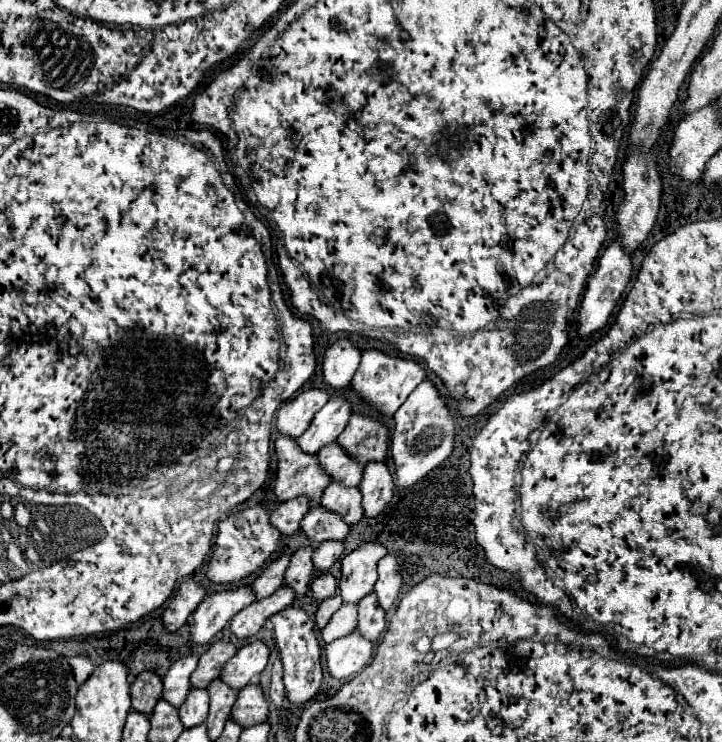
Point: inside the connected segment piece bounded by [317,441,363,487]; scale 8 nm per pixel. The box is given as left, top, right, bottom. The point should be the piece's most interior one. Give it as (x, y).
(332, 459)

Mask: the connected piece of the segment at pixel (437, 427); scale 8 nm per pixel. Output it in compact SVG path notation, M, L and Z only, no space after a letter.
M425 379L399 407L397 423L391 433L391 455L399 487L409 487L445 461L455 447L455 415L451 413L445 397L431 379Z

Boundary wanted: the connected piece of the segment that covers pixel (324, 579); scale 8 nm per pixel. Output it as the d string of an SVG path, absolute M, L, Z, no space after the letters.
M329 571L317 573L311 581L311 593L313 593L315 599L333 597L337 593L337 579Z

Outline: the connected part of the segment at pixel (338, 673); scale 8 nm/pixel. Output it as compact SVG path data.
M357 631L337 641L331 641L325 647L327 657L327 671L335 679L347 679L357 675L371 659L373 659L373 641L365 641Z

